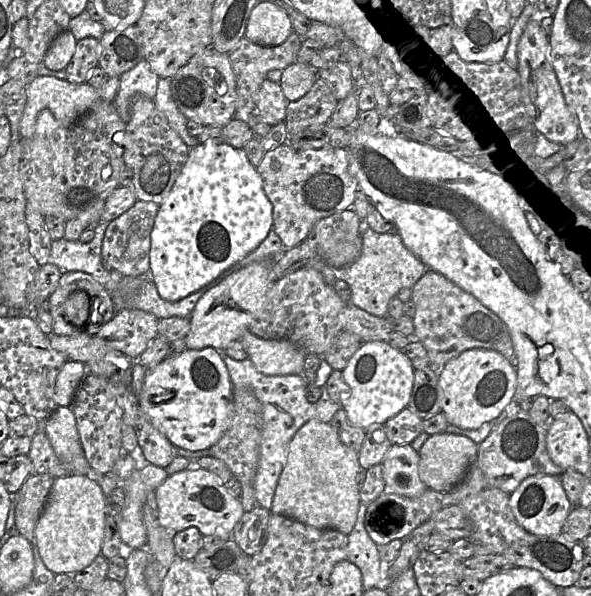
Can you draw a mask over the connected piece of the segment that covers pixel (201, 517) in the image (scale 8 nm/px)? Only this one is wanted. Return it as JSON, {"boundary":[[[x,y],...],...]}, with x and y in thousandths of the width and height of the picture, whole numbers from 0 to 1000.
{"boundary":[[[318,785],[289,795],[261,824],[266,851],[267,876],[272,883],[291,891],[308,891],[332,884],[343,899],[391,898],[413,861],[408,841],[389,829],[374,804],[342,785]]]}

